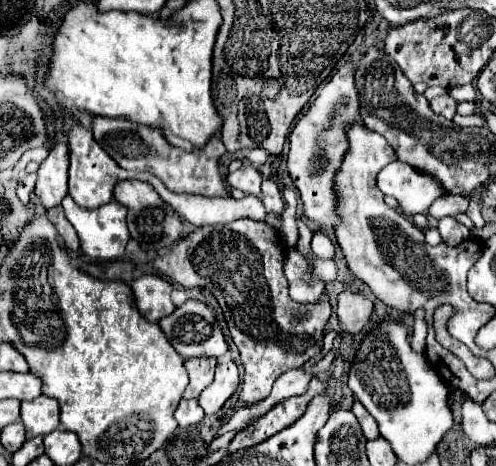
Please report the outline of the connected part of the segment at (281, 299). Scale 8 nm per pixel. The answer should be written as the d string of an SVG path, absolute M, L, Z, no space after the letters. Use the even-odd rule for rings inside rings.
M240 218L226 226L200 226L182 238L170 254L156 256L152 262L158 276L182 288L206 286L220 302L244 366L240 392L244 404L264 400L282 372L304 366L322 350L322 336L330 318L328 294L320 304L294 302L288 296L288 280L282 270L284 252L270 224Z

